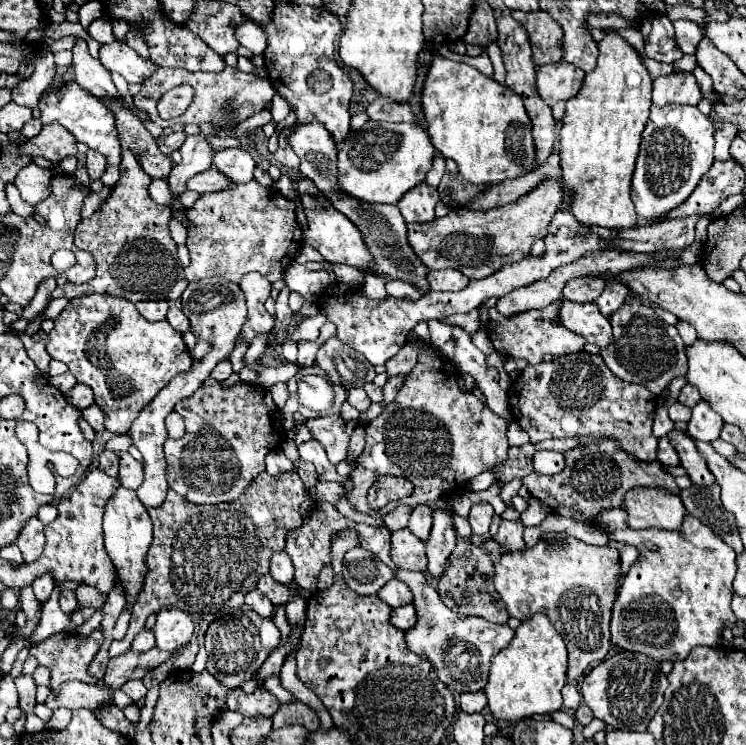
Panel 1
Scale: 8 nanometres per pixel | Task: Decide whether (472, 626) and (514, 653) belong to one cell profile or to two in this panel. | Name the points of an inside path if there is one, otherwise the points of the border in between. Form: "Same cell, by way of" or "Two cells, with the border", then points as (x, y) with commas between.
Two cells, with the border (483, 692), (485, 686), (488, 684), (491, 660), (502, 649), (505, 649), (510, 644), (510, 641), (512, 641), (512, 639), (514, 638), (515, 630)

